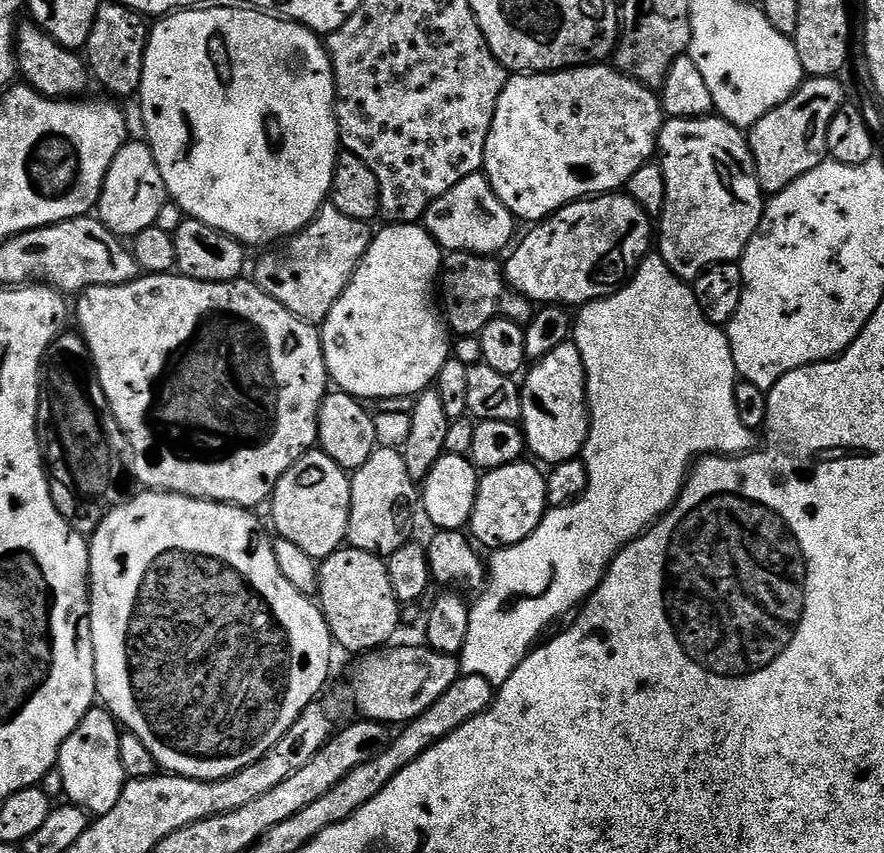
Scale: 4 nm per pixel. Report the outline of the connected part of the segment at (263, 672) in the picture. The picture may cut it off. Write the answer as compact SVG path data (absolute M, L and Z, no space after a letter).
M141 491L141 496L125 504L109 507L102 522L90 537L88 546L88 578L90 603L88 617L94 642L94 666L96 690L103 707L107 708L127 731L140 739L142 746L154 754L157 765L165 773L185 776L195 780L226 778L262 758L294 726L298 714L324 688L328 671L332 668L332 631L324 621L324 614L315 603L308 604L309 597L299 592L278 570L274 558L273 537L264 533L255 511L240 508L236 504L220 504L217 500L199 500L179 496L173 492Z

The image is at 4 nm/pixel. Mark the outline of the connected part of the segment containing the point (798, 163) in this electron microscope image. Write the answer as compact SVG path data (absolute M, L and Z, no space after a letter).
M835 76L805 79L794 95L765 114L749 129L748 137L755 172L765 195L780 193L790 182L825 163L828 156L826 131L829 130L834 114L838 114L838 110L846 104L844 88L840 82Z

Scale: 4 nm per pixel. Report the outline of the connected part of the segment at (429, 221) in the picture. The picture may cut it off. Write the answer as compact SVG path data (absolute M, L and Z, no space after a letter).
M483 174L462 178L462 182L454 186L454 190L446 190L442 198L438 198L428 207L422 224L441 249L448 252L473 252L476 256L492 256L500 254L496 253L500 251L503 253L513 243L518 227L510 210L502 206L498 194L494 194L490 186L488 177Z

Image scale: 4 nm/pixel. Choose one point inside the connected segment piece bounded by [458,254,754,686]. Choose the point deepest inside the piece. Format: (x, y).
(661, 378)

